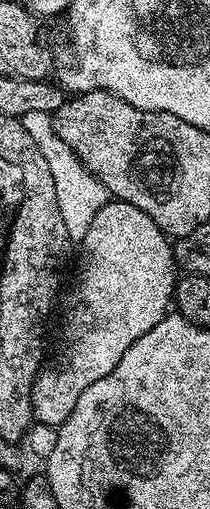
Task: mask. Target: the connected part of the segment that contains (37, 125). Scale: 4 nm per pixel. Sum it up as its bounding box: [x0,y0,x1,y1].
[20,112,110,243]

